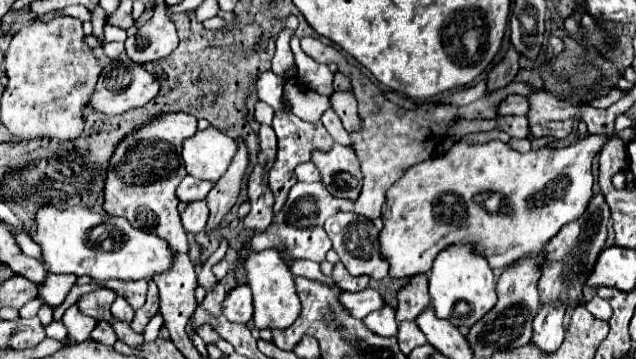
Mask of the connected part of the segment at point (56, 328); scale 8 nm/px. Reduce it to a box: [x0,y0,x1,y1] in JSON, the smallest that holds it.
[46,320,68,340]

